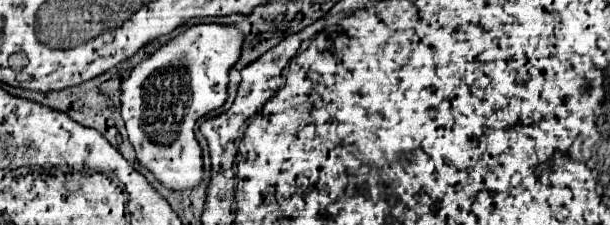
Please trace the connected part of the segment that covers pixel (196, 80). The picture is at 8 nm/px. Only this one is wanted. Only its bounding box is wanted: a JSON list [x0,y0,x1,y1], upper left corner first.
[121,23,243,191]

